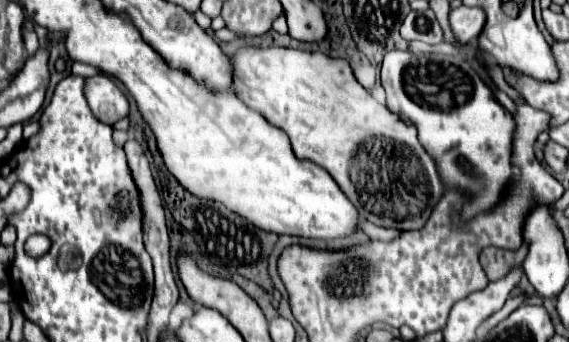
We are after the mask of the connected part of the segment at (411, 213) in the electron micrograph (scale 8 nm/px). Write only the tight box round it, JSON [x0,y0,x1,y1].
[230,47,444,231]

